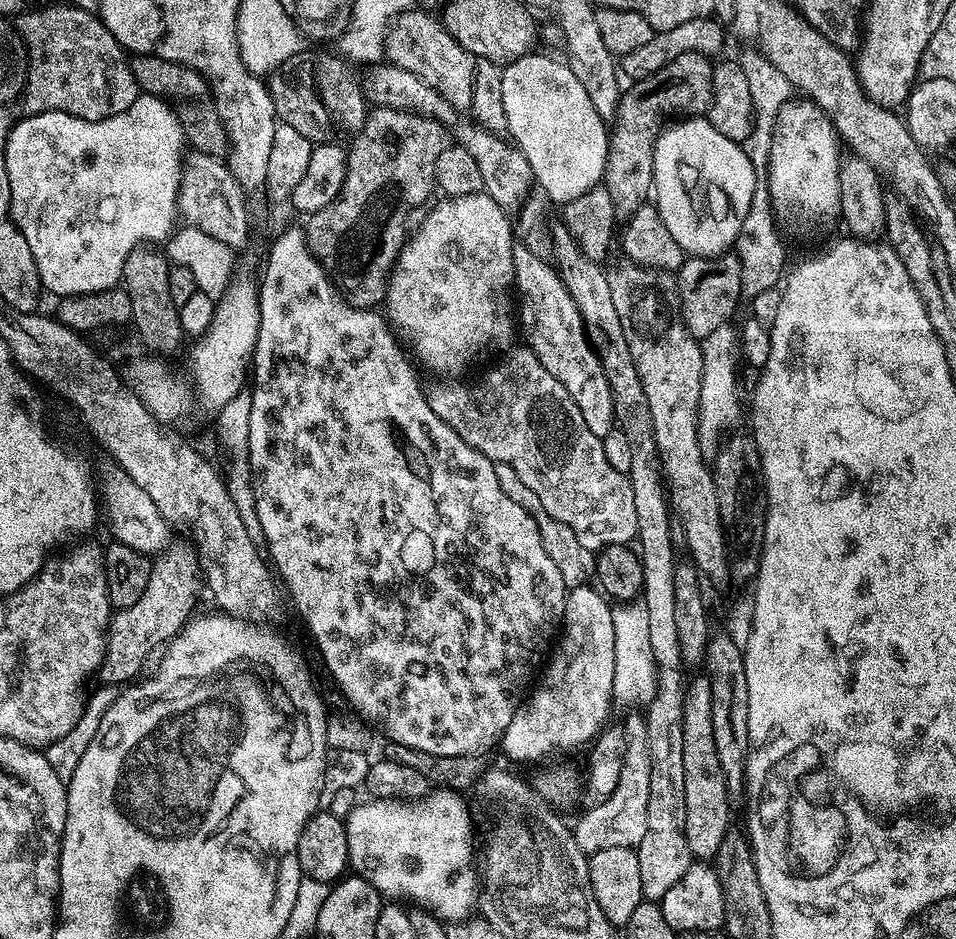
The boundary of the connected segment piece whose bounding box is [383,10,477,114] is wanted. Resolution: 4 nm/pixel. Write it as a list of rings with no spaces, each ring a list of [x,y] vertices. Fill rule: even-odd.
[[[404,11],[404,26],[385,31],[384,53],[387,61],[408,72],[409,77],[425,80],[441,92],[454,107],[464,114],[471,113],[477,57],[465,50],[439,19],[428,12]]]

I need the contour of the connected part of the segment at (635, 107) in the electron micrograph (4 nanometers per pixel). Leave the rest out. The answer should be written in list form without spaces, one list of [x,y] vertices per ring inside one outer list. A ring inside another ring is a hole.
[[[697,52],[678,54],[670,63],[665,64],[662,70],[658,70],[652,76],[637,79],[627,89],[621,91],[617,102],[616,113],[610,120],[608,132],[608,156],[605,159],[605,168],[602,179],[602,187],[610,194],[610,202],[614,204],[614,210],[621,217],[627,218],[634,210],[638,210],[649,199],[652,187],[652,171],[654,170],[654,150],[656,139],[660,136],[666,121],[664,116],[676,116],[672,118],[700,118],[707,113],[712,104],[712,69],[713,61],[707,56]]]

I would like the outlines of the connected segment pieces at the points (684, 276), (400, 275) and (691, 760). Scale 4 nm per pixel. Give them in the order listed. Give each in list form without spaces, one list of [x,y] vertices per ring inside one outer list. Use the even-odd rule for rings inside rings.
[[[736,254],[721,256],[693,256],[685,259],[684,265],[675,273],[675,284],[684,308],[684,328],[697,338],[711,334],[723,324],[728,324],[735,314],[736,307],[741,307],[739,287],[742,270]]]
[[[473,190],[463,194],[452,194],[446,199],[440,200],[428,213],[424,216],[424,221],[416,228],[416,233],[409,235],[404,240],[399,255],[395,258],[394,267],[391,269],[390,275],[386,280],[386,289],[388,293],[384,296],[384,304],[388,307],[386,316],[389,321],[400,320],[399,335],[404,335],[403,343],[410,349],[411,355],[417,361],[421,360],[426,367],[432,372],[437,372],[440,376],[456,376],[459,372],[464,372],[488,347],[496,348],[499,344],[504,344],[512,336],[512,320],[514,324],[514,262],[512,261],[512,249],[514,241],[512,241],[512,224],[513,221],[507,216],[498,202],[487,191]]]
[[[700,674],[693,684],[684,689],[682,706],[682,758],[684,759],[684,789],[686,790],[686,842],[693,857],[700,862],[708,862],[718,854],[723,836],[728,832],[728,787],[720,784],[724,770],[718,760],[718,750],[714,744],[712,725],[712,699],[707,675]]]

